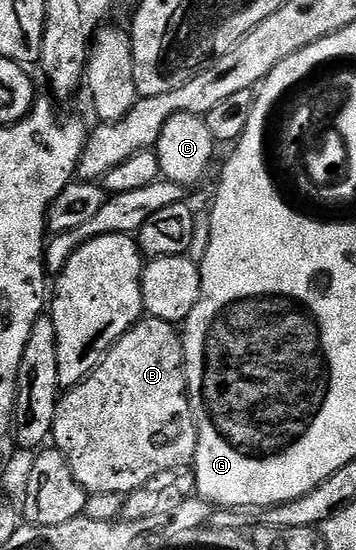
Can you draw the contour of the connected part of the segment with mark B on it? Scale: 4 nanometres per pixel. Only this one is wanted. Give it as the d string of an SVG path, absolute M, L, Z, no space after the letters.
M151 317L141 318L128 330L116 344L110 348L83 382L77 383L75 387L69 387L61 394L54 413L54 425L50 436L55 450L61 451L78 481L89 495L94 494L118 494L127 497L132 491L136 491L146 481L158 477L158 473L173 471L179 467L189 466L196 458L196 422L190 409L188 390L186 389L186 377L184 376L184 340L181 332L173 324L153 319Z

